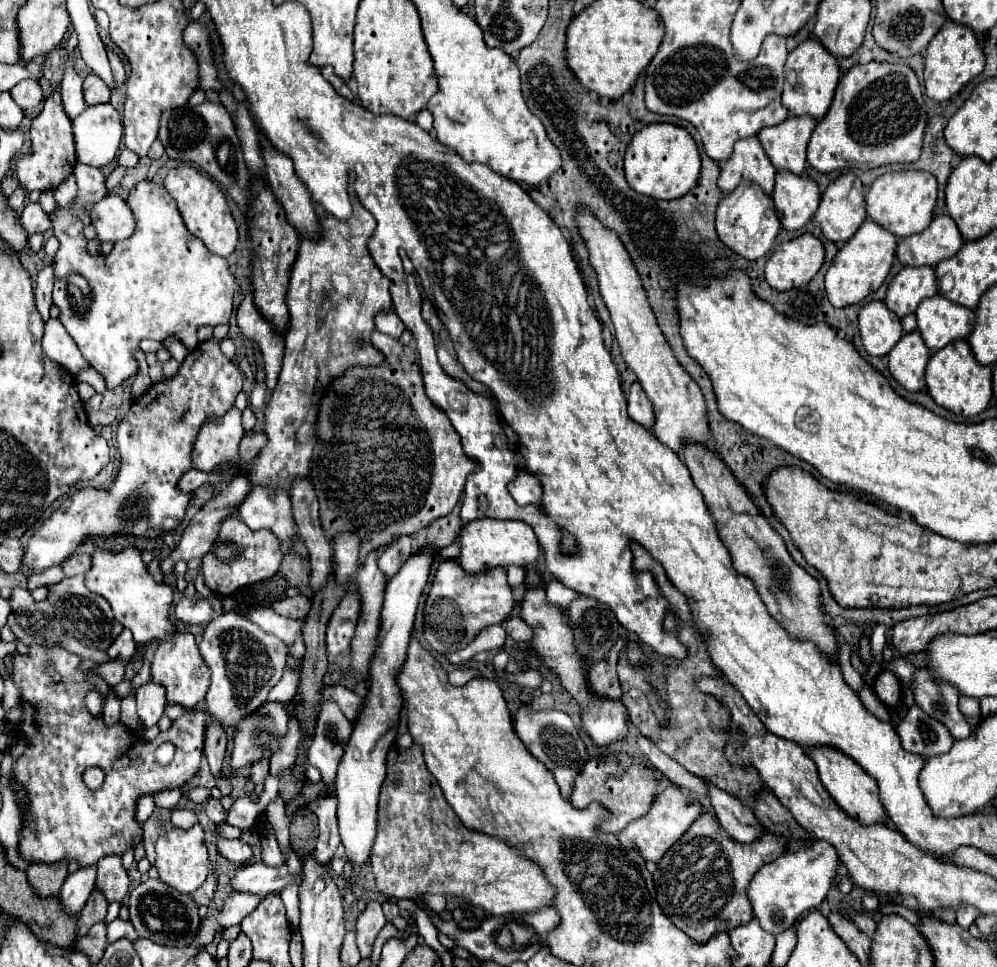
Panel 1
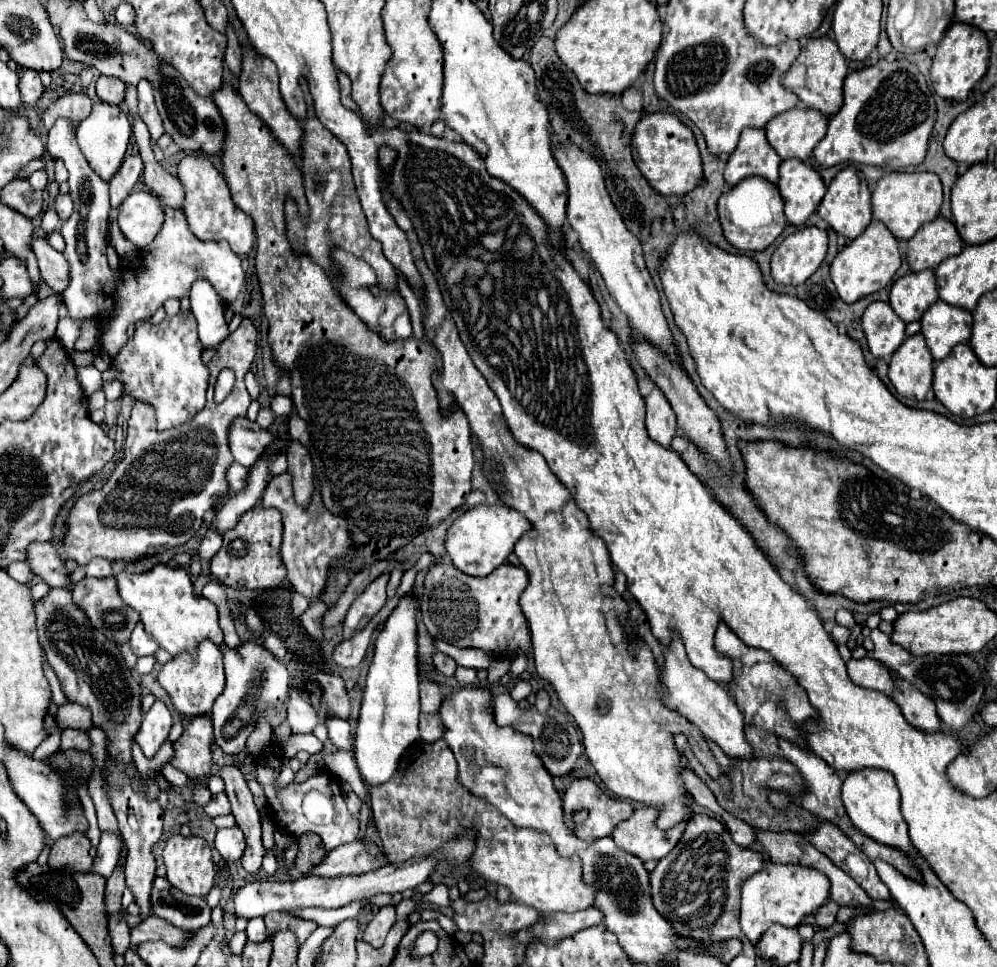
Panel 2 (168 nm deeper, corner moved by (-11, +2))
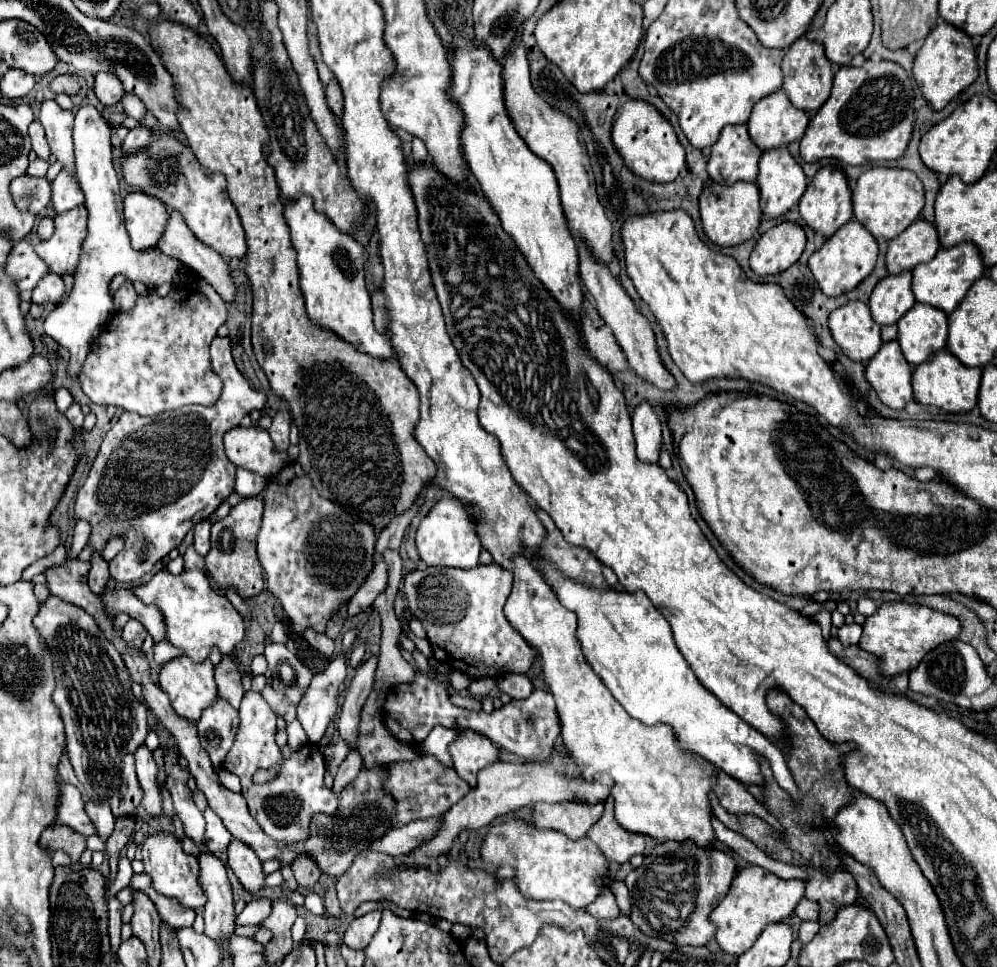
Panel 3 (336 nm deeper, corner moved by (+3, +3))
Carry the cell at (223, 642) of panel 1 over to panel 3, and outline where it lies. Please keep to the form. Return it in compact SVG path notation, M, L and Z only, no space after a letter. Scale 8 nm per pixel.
M217 697L213 705L207 707L201 719L197 721L201 745L209 753L215 767L221 765L225 755L229 753L237 727L239 727L239 713L223 697Z

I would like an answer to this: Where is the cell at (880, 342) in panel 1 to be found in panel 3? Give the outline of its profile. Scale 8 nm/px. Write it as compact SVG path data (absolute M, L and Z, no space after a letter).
M851 301L839 309L835 309L829 315L829 329L833 333L833 339L841 347L841 351L853 359L853 361L867 361L871 359L879 347L881 347L881 325L871 319L871 309L863 301Z

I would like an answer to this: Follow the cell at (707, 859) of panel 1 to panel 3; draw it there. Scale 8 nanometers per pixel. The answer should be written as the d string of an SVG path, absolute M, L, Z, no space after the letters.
M689 839L681 843L677 841L659 843L653 847L649 855L645 855L643 865L639 869L633 869L625 879L625 885L629 887L629 895L633 901L631 921L645 935L665 939L677 947L707 945L717 935L717 927L709 923L709 911L713 911L713 907L717 907L717 903L721 903L721 899L727 895L729 883L733 881L735 873L737 873L737 867L731 851L719 851L715 847L697 847Z

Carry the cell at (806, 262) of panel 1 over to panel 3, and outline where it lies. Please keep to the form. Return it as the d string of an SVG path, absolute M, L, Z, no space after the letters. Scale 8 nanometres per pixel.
M783 221L765 231L751 253L751 269L757 275L775 275L789 269L801 257L807 237L799 223Z

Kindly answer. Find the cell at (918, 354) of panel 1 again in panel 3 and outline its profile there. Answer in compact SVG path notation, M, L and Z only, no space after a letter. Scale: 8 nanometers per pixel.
M887 341L881 345L877 355L873 355L873 359L867 363L865 377L877 391L879 399L891 409L903 409L913 399L913 371L909 363L905 363L897 341Z

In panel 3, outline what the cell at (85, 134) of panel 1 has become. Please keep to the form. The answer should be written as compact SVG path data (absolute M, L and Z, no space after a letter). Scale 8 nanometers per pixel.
M83 105L77 109L73 143L75 143L77 177L85 193L85 207L89 211L87 239L83 243L83 255L75 271L73 293L65 303L57 305L45 317L43 327L49 337L53 337L61 347L65 347L71 353L71 361L67 365L67 377L77 381L93 339L97 339L101 327L115 315L113 297L109 295L109 283L115 275L123 273L127 279L141 279L149 289L157 289L163 283L179 285L189 277L193 277L195 273L193 269L185 267L179 259L167 257L159 249L145 249L145 251L131 249L123 225L119 179L113 169L113 157L111 157L111 125L95 107Z

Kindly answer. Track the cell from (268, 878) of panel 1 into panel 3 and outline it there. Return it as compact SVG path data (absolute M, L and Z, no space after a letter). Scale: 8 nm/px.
M441 819L411 821L409 825L389 829L381 839L369 843L367 851L383 853L389 857L405 857L409 851L413 851L415 847L429 841L435 835L439 825L441 825Z

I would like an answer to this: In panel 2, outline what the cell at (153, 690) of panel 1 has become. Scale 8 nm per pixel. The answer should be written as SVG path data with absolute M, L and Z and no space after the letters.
M155 700L151 710L145 714L143 726L135 738L135 742L141 746L147 758L153 758L157 754L161 744L167 740L171 726L173 726L173 716L169 708L161 700Z

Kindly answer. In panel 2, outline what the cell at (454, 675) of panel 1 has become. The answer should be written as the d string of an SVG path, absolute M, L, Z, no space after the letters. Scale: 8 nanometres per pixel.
M435 652L433 654L433 666L437 668L437 672L441 672L445 676L453 676L455 674L455 668L457 668L457 664L449 656L445 656L441 652Z

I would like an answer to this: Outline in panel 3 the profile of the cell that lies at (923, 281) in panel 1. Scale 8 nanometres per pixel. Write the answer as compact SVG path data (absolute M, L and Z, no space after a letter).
M911 271L901 275L887 275L871 293L871 315L879 325L893 325L915 305L911 289Z

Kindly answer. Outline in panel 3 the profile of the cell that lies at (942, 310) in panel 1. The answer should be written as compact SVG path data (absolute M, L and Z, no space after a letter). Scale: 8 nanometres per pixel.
M915 303L913 309L897 323L897 341L901 343L905 359L911 365L919 365L929 355L943 349L947 339L947 323L949 319L945 311L937 311L937 307L929 307L925 303Z

